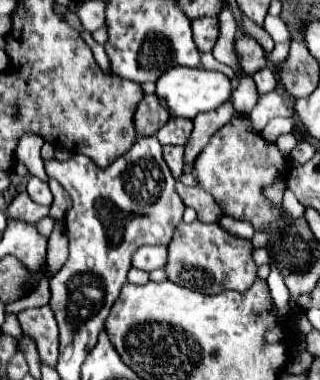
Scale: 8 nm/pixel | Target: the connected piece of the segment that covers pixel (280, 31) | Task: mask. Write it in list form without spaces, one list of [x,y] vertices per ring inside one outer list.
[[[266,16],[264,28],[266,28],[266,32],[272,36],[272,40],[274,40],[274,42],[292,42],[292,36],[290,36],[290,32],[288,32],[286,24],[284,24],[280,18]]]

